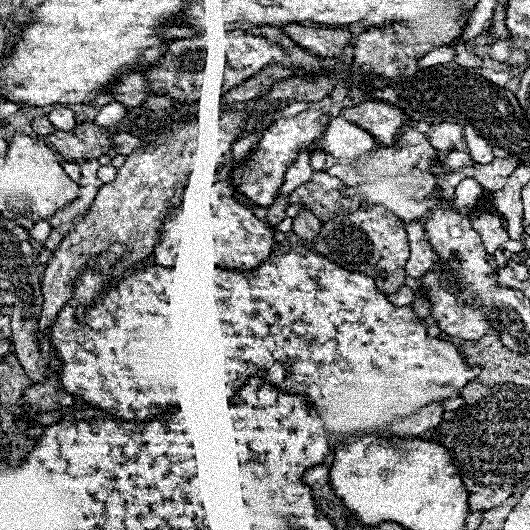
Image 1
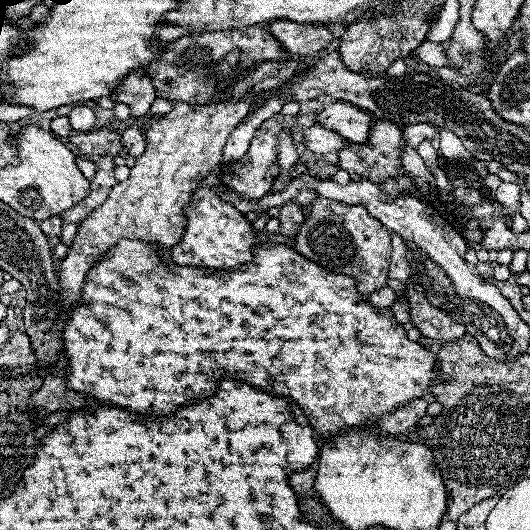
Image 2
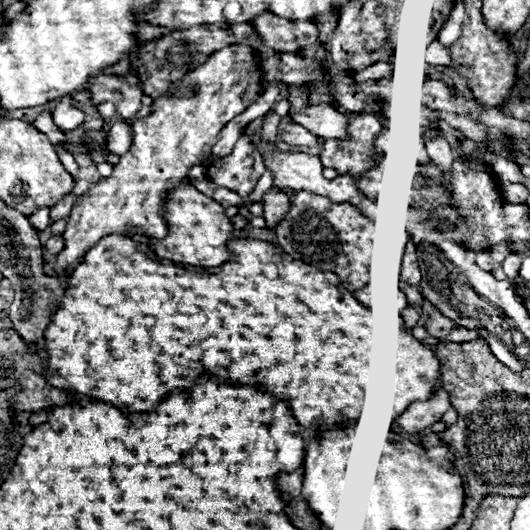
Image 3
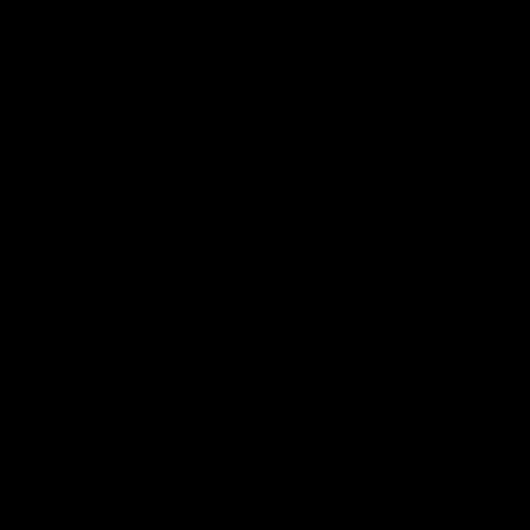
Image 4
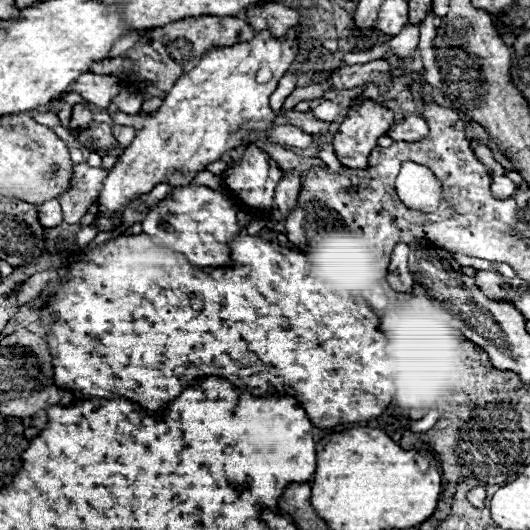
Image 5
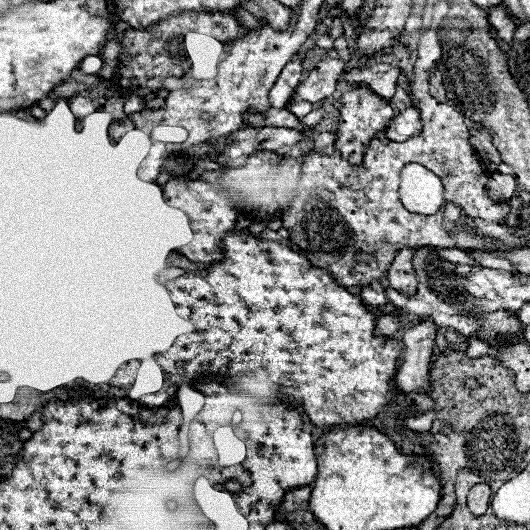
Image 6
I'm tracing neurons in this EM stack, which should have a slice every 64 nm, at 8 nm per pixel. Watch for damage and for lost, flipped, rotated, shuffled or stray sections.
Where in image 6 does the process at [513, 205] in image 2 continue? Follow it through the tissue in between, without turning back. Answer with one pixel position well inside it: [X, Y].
[501, 188]

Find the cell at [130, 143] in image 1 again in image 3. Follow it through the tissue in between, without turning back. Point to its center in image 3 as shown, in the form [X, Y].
[119, 138]

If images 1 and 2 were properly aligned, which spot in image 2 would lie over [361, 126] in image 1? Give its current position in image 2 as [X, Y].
[344, 127]

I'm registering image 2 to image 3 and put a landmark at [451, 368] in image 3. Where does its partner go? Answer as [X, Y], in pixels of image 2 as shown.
[437, 365]

